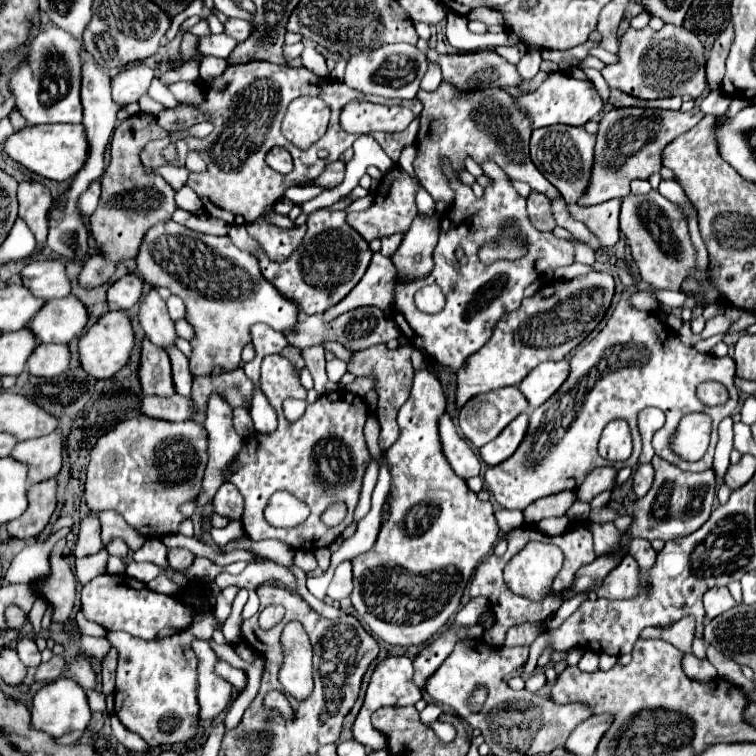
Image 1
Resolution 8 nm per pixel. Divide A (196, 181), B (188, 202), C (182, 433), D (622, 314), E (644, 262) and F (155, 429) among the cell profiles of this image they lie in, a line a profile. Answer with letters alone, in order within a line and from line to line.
A
B
C F
D
E

